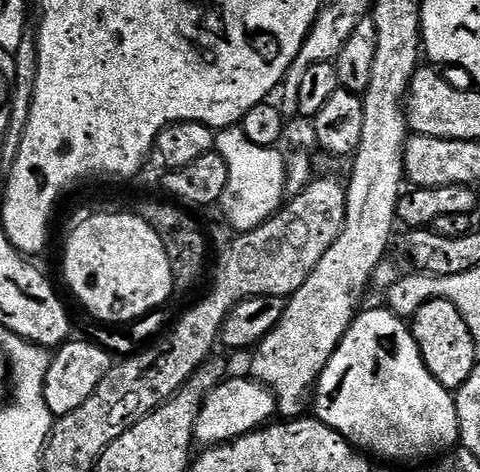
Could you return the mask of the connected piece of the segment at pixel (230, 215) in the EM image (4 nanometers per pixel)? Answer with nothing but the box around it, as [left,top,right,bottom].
[215,126,285,233]

